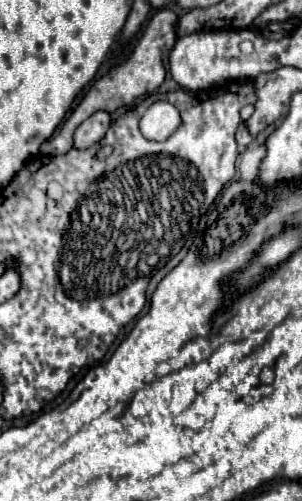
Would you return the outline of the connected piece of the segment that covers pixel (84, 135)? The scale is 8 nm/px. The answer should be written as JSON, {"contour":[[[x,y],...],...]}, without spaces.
{"contour":[[[96,111],[88,117],[74,133],[74,149],[88,149],[98,143],[110,127],[110,115],[104,111]]]}

